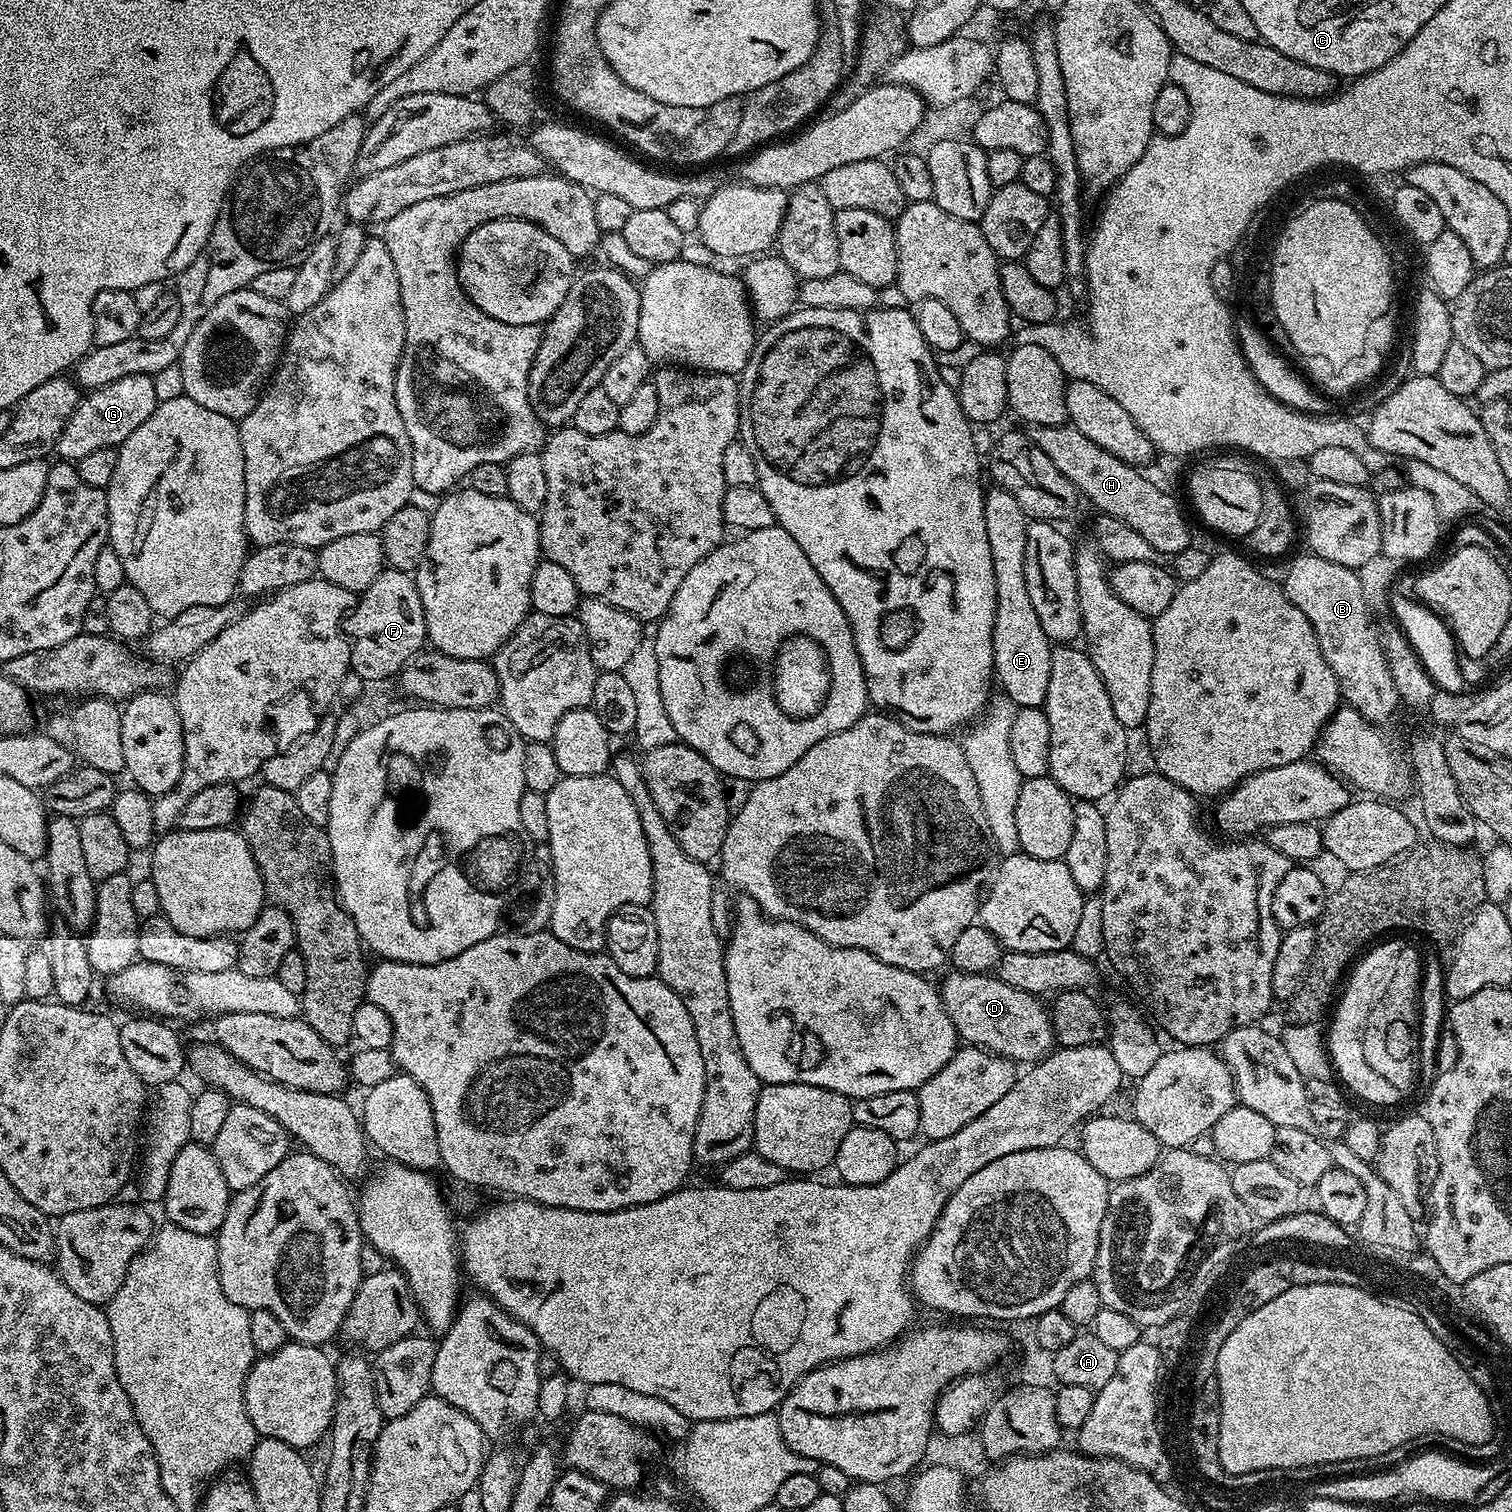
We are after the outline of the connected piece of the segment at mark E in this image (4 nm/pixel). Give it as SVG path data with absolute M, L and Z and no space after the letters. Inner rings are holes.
M995 486L984 493L984 517L986 539L990 542L990 558L994 562L994 590L996 613L994 614L994 673L999 691L1017 708L1043 708L1046 686L1050 686L1050 662L1052 641L1046 638L1038 613L1030 603L1026 591L1026 530L1030 523L1014 494Z

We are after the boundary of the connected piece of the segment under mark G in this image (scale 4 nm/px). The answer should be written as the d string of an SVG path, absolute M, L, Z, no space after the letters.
M126 374L126 378L118 378L118 382L91 389L81 399L74 414L70 414L70 422L66 422L56 443L55 455L64 462L79 462L86 458L86 454L94 454L94 450L119 449L120 444L126 442L150 414L154 414L157 403L154 382L146 374Z

